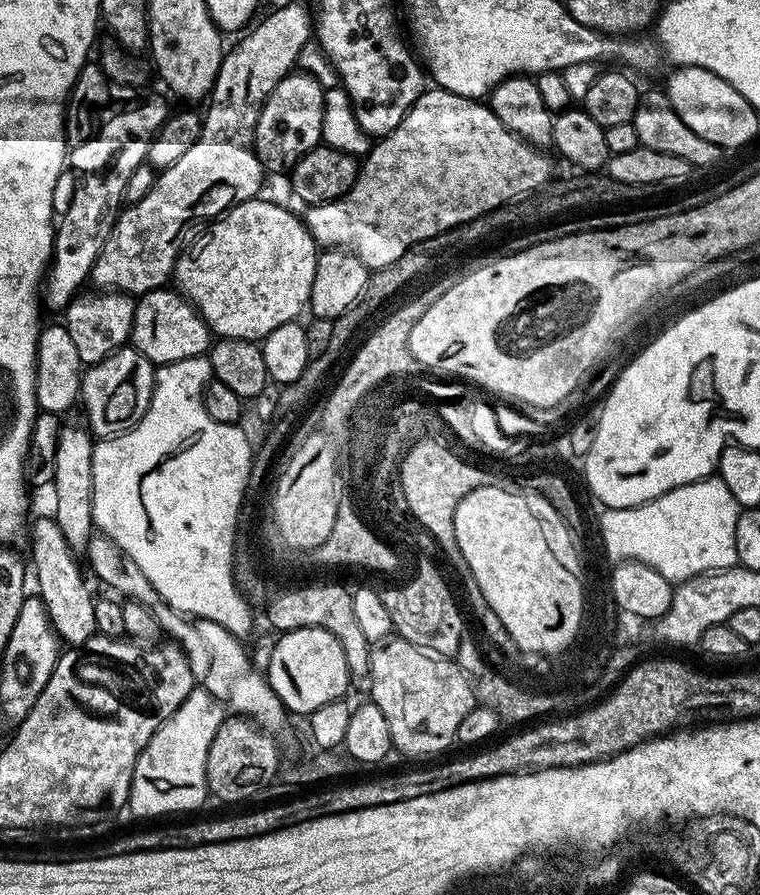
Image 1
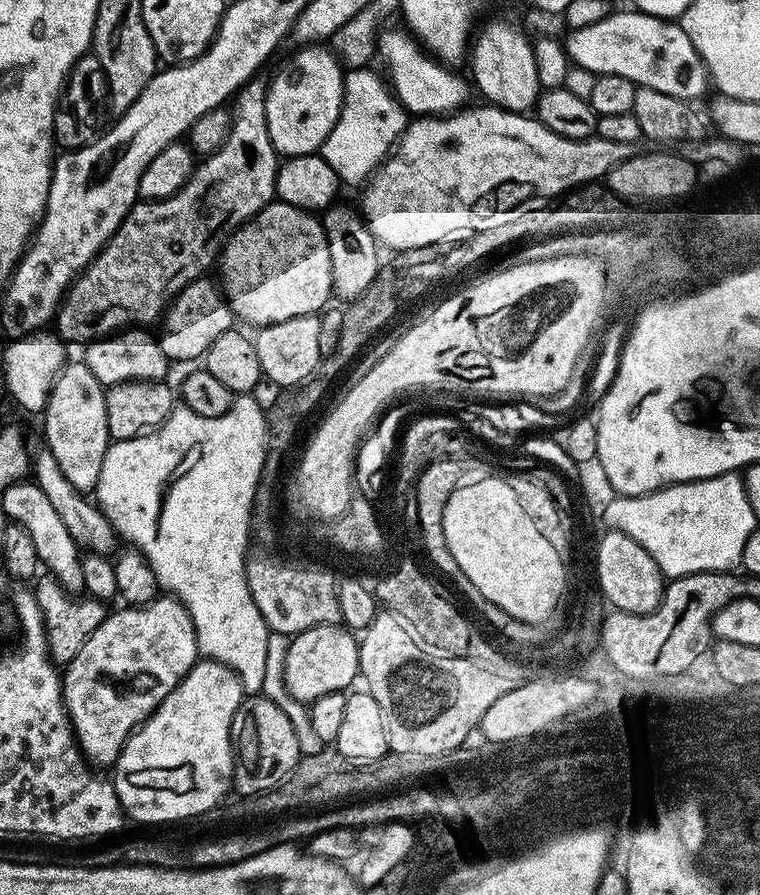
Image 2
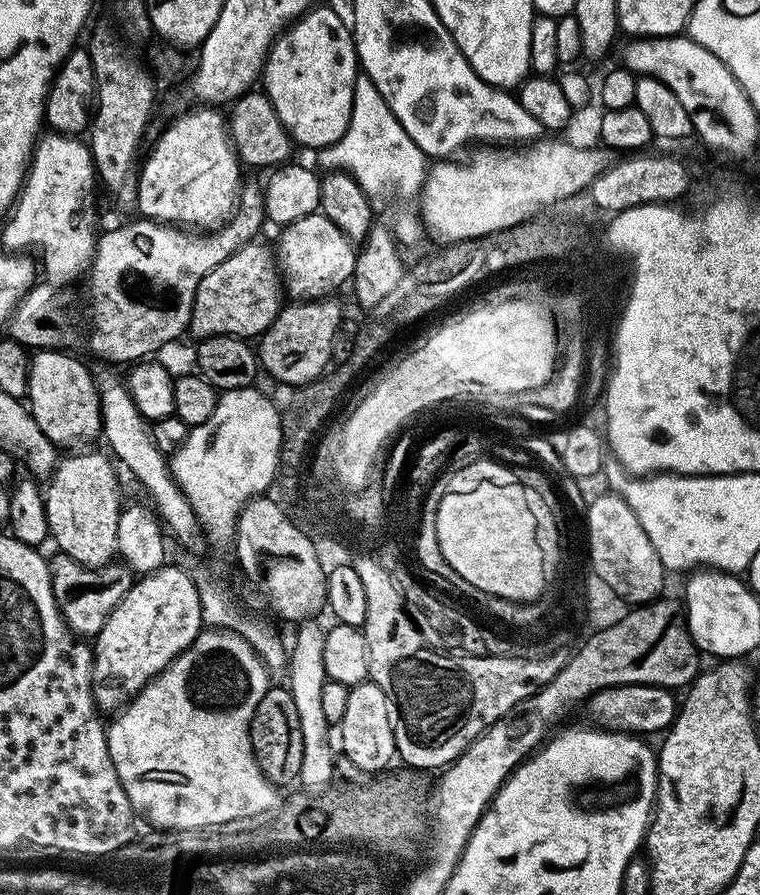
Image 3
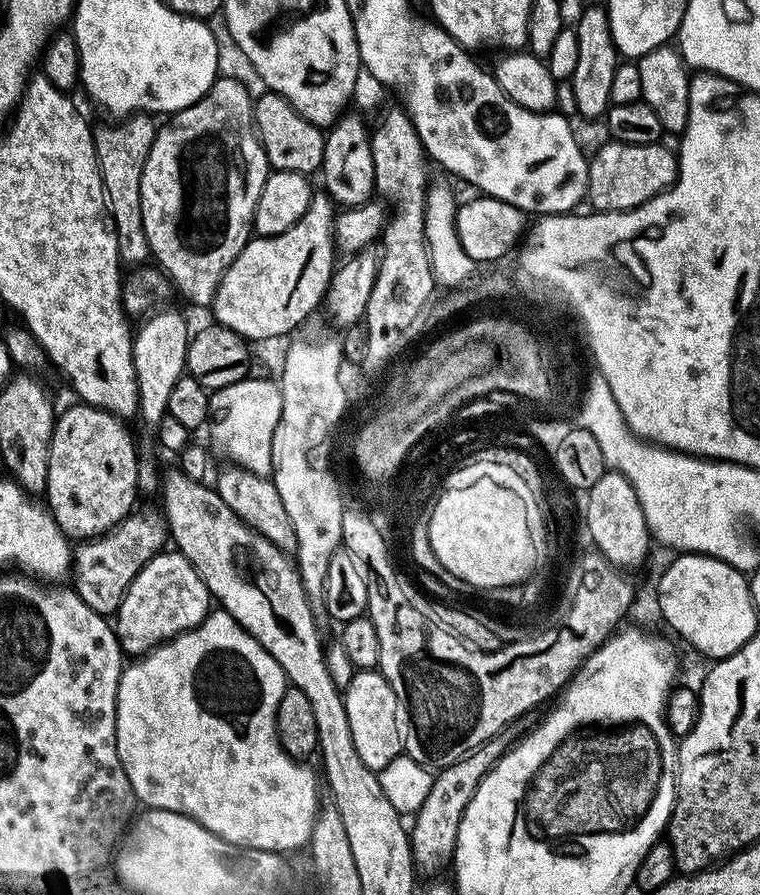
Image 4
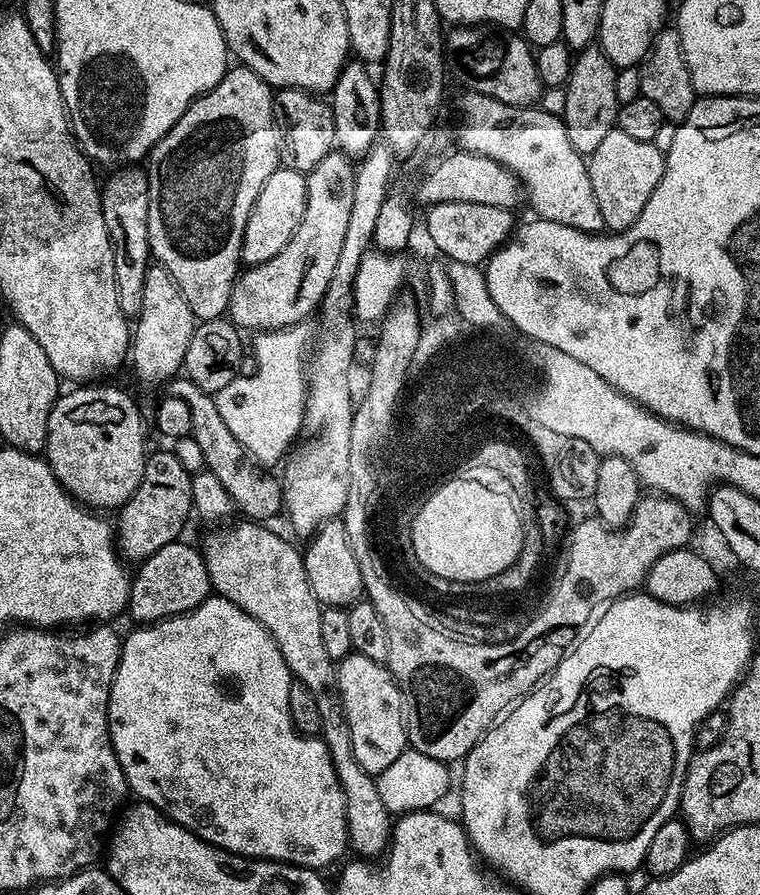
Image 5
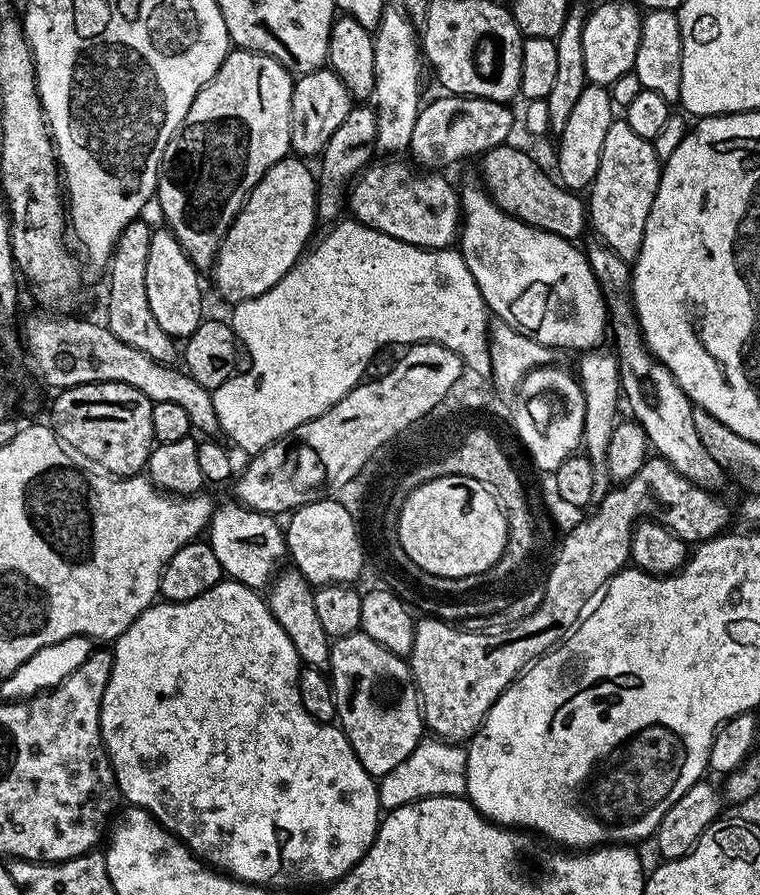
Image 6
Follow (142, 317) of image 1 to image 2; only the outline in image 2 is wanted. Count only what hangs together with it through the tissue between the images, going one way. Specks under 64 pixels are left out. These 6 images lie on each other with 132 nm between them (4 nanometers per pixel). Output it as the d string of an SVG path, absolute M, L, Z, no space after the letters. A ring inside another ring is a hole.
M201 278L187 284L164 309L164 315L158 324L158 329L160 328L158 341L169 362L199 361L221 334L233 331L232 307L228 305L228 299L224 296L219 283L215 279L208 279Z

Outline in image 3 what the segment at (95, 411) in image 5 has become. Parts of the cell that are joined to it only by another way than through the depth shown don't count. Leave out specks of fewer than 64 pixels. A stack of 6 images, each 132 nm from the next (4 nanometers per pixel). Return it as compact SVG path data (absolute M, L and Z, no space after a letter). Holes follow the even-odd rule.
M80 450L57 461L56 469L48 480L50 486L45 491L47 524L49 535L53 542L55 540L58 544L59 551L67 553L86 567L100 568L111 564L117 557L118 518L124 505L124 498L120 492L120 482L111 457L107 453L104 455L88 451L92 450Z

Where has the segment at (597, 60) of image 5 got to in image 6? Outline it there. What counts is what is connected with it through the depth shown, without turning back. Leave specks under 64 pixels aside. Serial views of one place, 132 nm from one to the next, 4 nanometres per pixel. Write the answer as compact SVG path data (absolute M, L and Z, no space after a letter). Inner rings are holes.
M588 84L584 87L578 103L574 105L574 111L570 113L570 118L566 118L566 126L558 133L560 149L556 152L555 175L559 183L569 192L580 194L591 189L598 174L598 161L602 158L606 130L610 130L613 119L614 105L611 91L599 84Z

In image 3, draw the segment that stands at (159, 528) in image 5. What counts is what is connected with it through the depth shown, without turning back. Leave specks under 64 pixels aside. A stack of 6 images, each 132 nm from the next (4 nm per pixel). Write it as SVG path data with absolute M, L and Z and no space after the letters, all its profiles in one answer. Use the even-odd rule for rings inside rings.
M59 551L55 553L55 557L49 559L49 568L51 570L51 588L55 592L56 602L61 608L69 628L82 638L95 637L100 632L102 626L105 625L106 618L113 613L113 610L118 606L118 602L129 592L134 583L134 573L129 566L121 561L115 560L104 567L92 568L86 567L80 562L76 562L74 558L67 553Z

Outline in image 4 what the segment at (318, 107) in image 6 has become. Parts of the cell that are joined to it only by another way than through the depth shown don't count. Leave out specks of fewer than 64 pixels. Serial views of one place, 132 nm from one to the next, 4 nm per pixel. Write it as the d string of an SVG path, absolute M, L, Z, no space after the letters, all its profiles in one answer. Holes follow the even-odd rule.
M267 90L261 93L261 96L255 97L252 106L252 122L268 159L269 169L278 172L300 172L306 177L319 173L325 133L318 125L302 118L286 98Z

